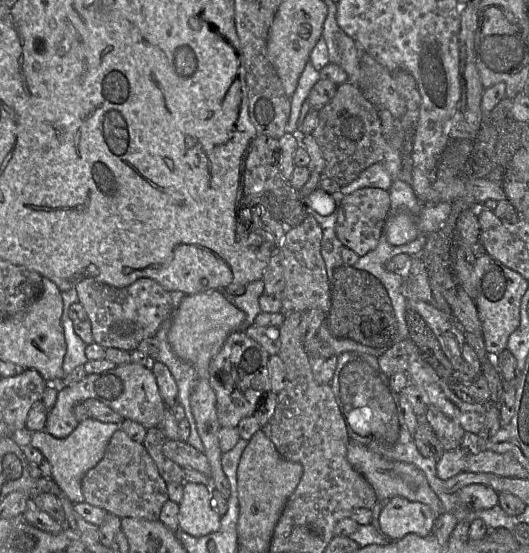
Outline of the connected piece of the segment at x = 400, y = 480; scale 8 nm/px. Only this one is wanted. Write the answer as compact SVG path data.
M352 441L348 444L347 460L370 483L375 491L377 500L387 501L391 497L401 496L411 501L426 504L437 516L442 514L442 503L440 498L431 488L423 471L415 465L388 460L365 446Z

